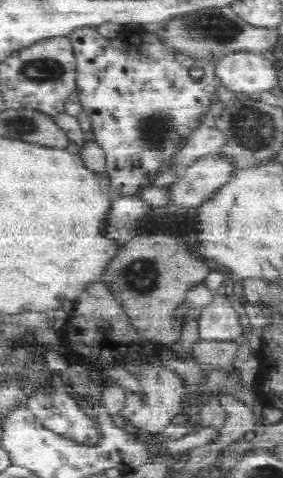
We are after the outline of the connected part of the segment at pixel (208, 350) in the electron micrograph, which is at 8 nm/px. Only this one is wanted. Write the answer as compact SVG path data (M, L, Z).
M200 339L194 345L193 360L202 366L211 366L214 369L228 369L237 366L236 358L240 346L232 340L204 340Z

